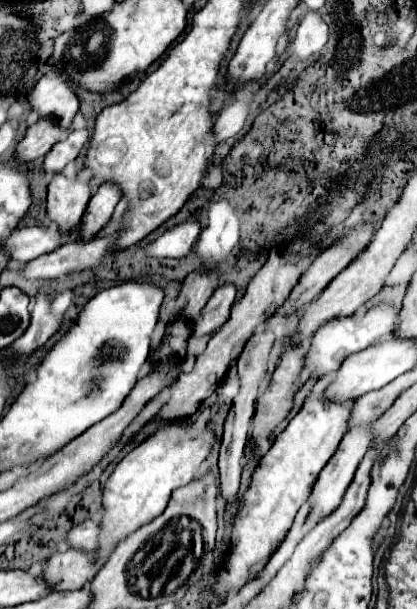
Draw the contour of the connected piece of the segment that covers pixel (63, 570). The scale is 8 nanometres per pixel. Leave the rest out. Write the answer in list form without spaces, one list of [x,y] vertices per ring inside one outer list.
[[[69,549],[65,553],[55,553],[43,563],[43,579],[51,583],[51,591],[73,591],[91,581],[99,571],[91,553]]]

